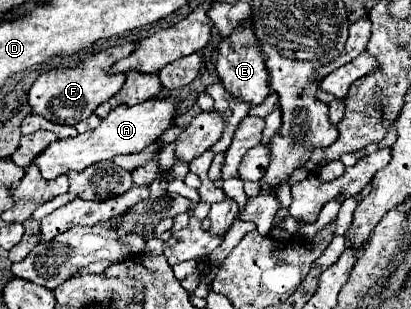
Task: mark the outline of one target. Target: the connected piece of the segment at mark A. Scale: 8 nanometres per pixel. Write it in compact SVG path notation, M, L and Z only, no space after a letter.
M157 97L157 99L137 103L133 107L119 105L99 123L99 127L95 127L83 135L77 135L73 139L59 139L57 143L49 145L33 163L41 169L41 175L45 179L55 179L67 171L83 171L89 165L113 159L115 155L139 153L147 145L155 143L169 125L173 125L173 121L177 117L179 103L181 101L177 97L165 97L165 99Z

